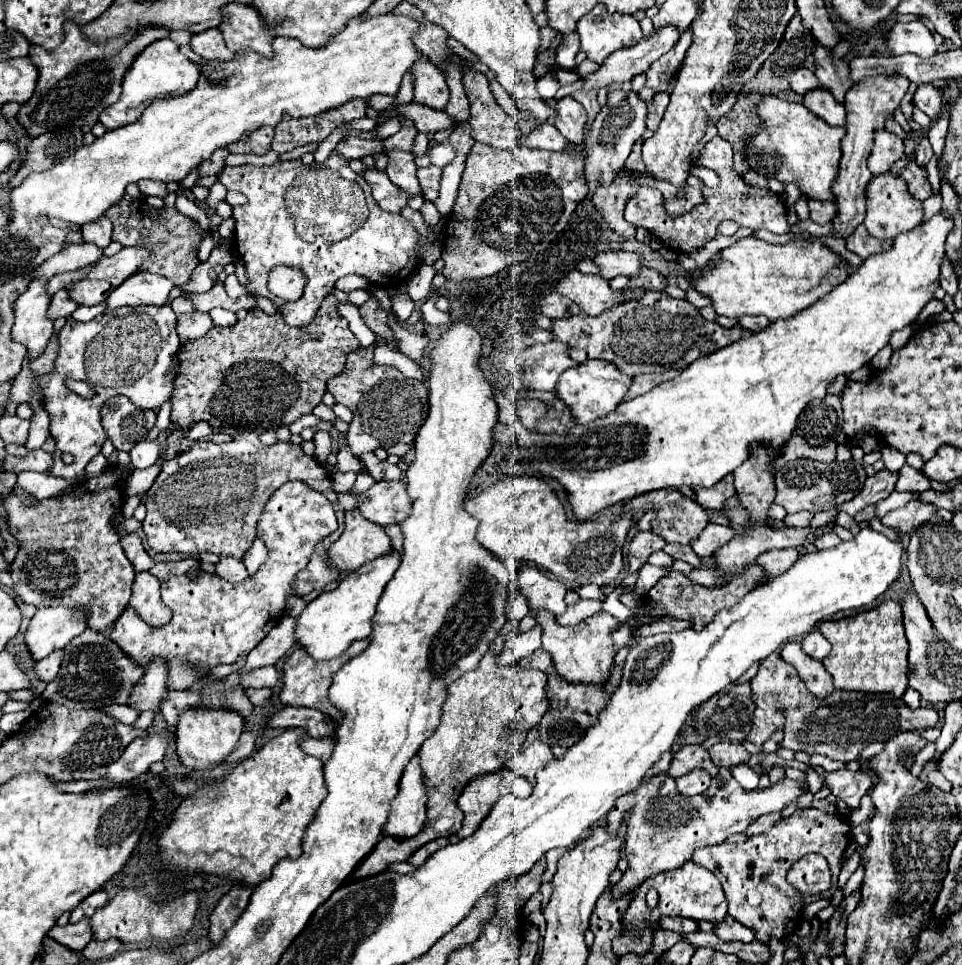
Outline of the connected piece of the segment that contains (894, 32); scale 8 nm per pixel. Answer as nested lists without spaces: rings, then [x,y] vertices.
[[[921,21],[895,23],[887,33],[887,47],[893,51],[893,55],[915,53],[919,57],[933,57],[937,53],[935,39]]]

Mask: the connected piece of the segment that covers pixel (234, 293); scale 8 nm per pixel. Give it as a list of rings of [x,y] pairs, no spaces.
[[[230,274],[227,276],[224,282],[224,287],[227,294],[233,298],[247,294],[246,288],[240,284],[240,282],[234,274]]]

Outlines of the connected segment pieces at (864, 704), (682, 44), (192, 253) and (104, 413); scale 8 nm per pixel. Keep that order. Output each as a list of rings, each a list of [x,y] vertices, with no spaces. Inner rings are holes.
[[[773,653],[771,657],[767,657],[759,665],[757,675],[751,679],[751,697],[755,701],[755,723],[747,735],[747,741],[755,743],[755,745],[763,745],[771,737],[771,733],[775,733],[777,729],[783,729],[783,741],[779,743],[779,747],[791,749],[793,753],[797,753],[797,751],[805,751],[809,755],[819,753],[819,755],[825,755],[829,759],[837,759],[843,763],[855,761],[859,757],[859,753],[865,749],[865,745],[869,745],[869,743],[875,743],[875,741],[885,743],[891,737],[895,737],[895,733],[923,731],[923,729],[937,725],[937,711],[935,709],[919,707],[913,711],[905,705],[903,699],[887,697],[885,693],[859,693],[859,691],[835,689],[825,699],[817,699],[815,695],[811,695],[807,691],[807,687],[799,679],[797,671],[791,669],[791,665],[785,663],[779,657],[779,653]]]
[[[691,31],[683,33],[683,37],[675,43],[675,47],[651,65],[651,69],[647,71],[647,87],[653,93],[665,93],[667,91],[669,81],[675,77],[675,73],[681,67],[681,61],[685,57],[689,43],[691,43]]]
[[[125,195],[115,203],[115,207],[107,209],[105,217],[113,223],[113,241],[119,241],[123,247],[143,247],[151,253],[149,261],[143,261],[143,265],[139,267],[141,271],[151,271],[171,279],[175,285],[185,285],[193,269],[199,265],[197,251],[209,231],[199,227],[195,219],[179,213],[177,207],[153,209],[145,203],[145,195],[139,195],[135,199],[131,195]]]
[[[113,397],[101,409],[101,425],[117,451],[131,451],[133,445],[145,441],[155,419],[155,411],[139,409],[127,397]]]

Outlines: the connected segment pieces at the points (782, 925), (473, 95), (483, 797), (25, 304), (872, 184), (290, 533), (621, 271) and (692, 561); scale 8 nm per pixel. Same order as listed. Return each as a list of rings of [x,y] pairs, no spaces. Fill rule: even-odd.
[[[797,809],[793,815],[779,819],[769,831],[747,839],[745,843],[719,843],[693,853],[693,863],[709,869],[723,885],[729,915],[741,925],[755,931],[755,939],[767,945],[767,939],[791,937],[803,921],[801,911],[817,899],[829,899],[837,889],[839,861],[851,841],[851,827],[843,815],[827,815],[817,809]],[[807,853],[821,853],[831,869],[831,889],[819,897],[805,897],[789,881],[787,871]]]
[[[463,67],[463,87],[469,99],[469,107],[471,107],[471,117],[469,117],[469,125],[471,125],[471,137],[479,143],[487,143],[493,145],[497,149],[517,149],[521,147],[521,129],[519,125],[497,105],[493,93],[489,91],[489,83],[481,81],[481,75],[477,71],[473,71],[471,67]]]
[[[507,767],[495,773],[485,773],[483,777],[475,777],[475,781],[469,781],[467,789],[457,801],[459,809],[465,813],[463,827],[457,833],[459,839],[465,839],[479,829],[481,821],[489,815],[491,807],[499,801],[499,797],[507,793],[527,795],[527,791],[527,781]]]
[[[33,281],[29,289],[15,301],[15,323],[11,337],[27,347],[27,357],[39,357],[53,335],[53,321],[45,317],[49,295],[45,293],[47,281]]]
[[[891,173],[871,177],[871,181],[867,183],[867,215],[863,221],[871,237],[895,239],[899,233],[911,231],[915,225],[919,225],[921,217],[923,217],[921,203],[909,195],[903,179],[895,179]]]
[[[303,481],[287,483],[271,495],[259,517],[257,537],[265,543],[269,557],[253,577],[241,583],[229,583],[205,571],[199,573],[197,581],[191,581],[187,575],[173,577],[161,585],[161,597],[173,611],[169,625],[149,627],[127,607],[115,621],[109,637],[131,661],[139,661],[143,669],[147,669],[155,657],[165,659],[169,663],[167,685],[183,691],[199,681],[203,671],[219,663],[235,663],[239,655],[247,655],[267,637],[285,613],[285,599],[293,593],[291,581],[309,563],[315,545],[333,531],[337,531],[337,519],[327,497]]]
[[[605,251],[593,257],[593,263],[599,267],[603,279],[613,279],[617,275],[637,275],[643,267],[643,261],[635,253],[625,251]]]
[[[667,543],[663,547],[663,551],[667,555],[671,555],[673,559],[679,559],[679,561],[685,561],[693,567],[701,567],[701,557],[695,555],[695,551],[691,549],[691,545],[681,545],[681,543]]]

